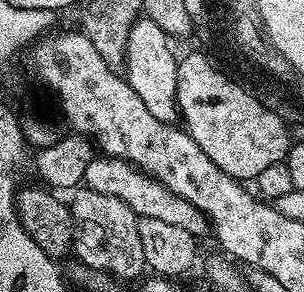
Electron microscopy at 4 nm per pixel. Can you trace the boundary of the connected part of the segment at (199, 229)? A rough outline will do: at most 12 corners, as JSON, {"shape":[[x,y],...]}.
{"shape":[[94,156],[83,185],[203,236],[208,217],[125,158]]}

